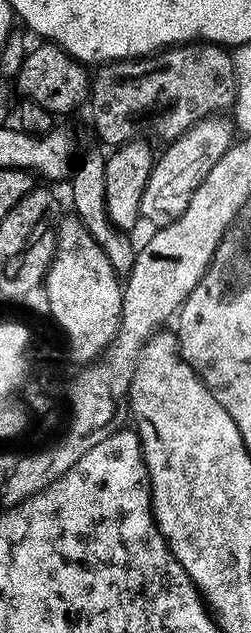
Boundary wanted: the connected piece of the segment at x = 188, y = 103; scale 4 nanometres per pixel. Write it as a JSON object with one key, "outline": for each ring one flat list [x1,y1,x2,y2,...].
{"outline":[[182,42,166,47,163,55,165,60,158,62,156,76,145,72,130,80,113,80,106,88,98,90,97,104,101,107,101,117,97,120,97,132,103,143,116,145,117,136,128,134,133,112,141,116,144,112,157,111,157,132,165,142,172,142,197,123,202,115,201,108,208,104,234,103,233,58,222,45]]}

